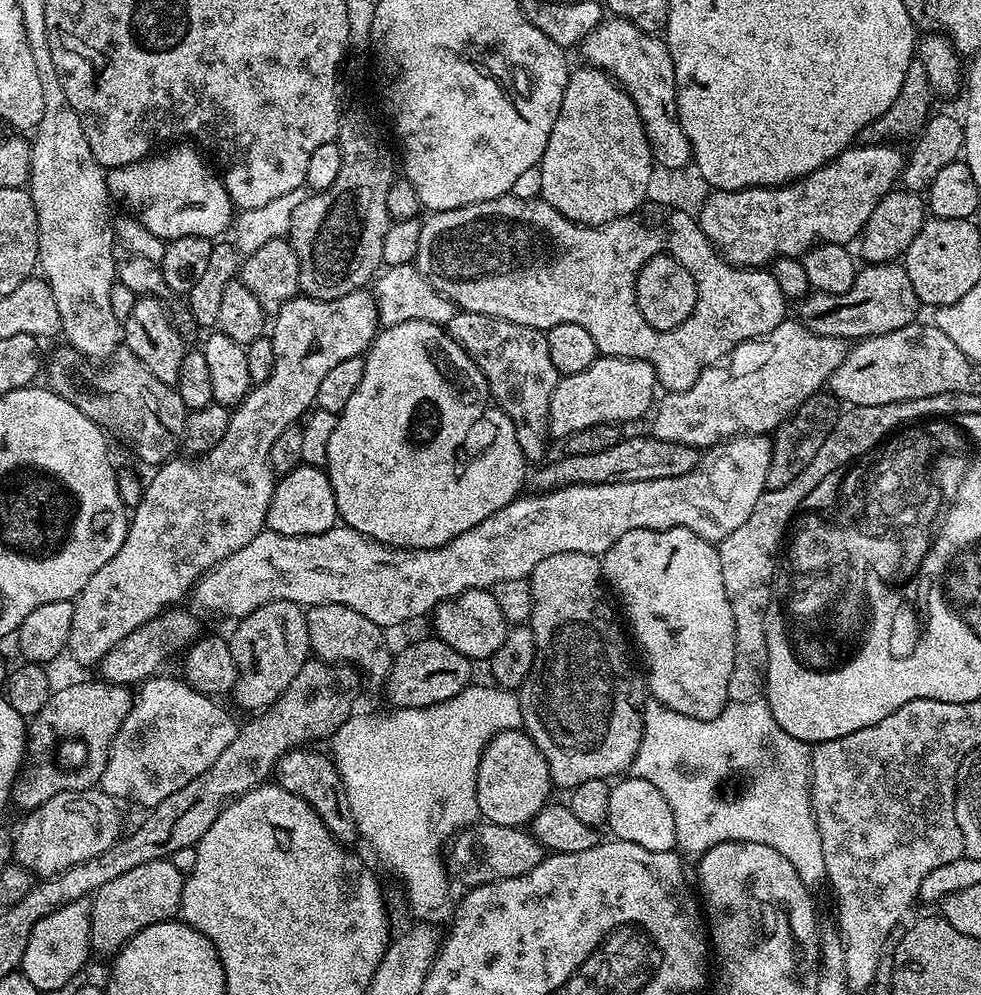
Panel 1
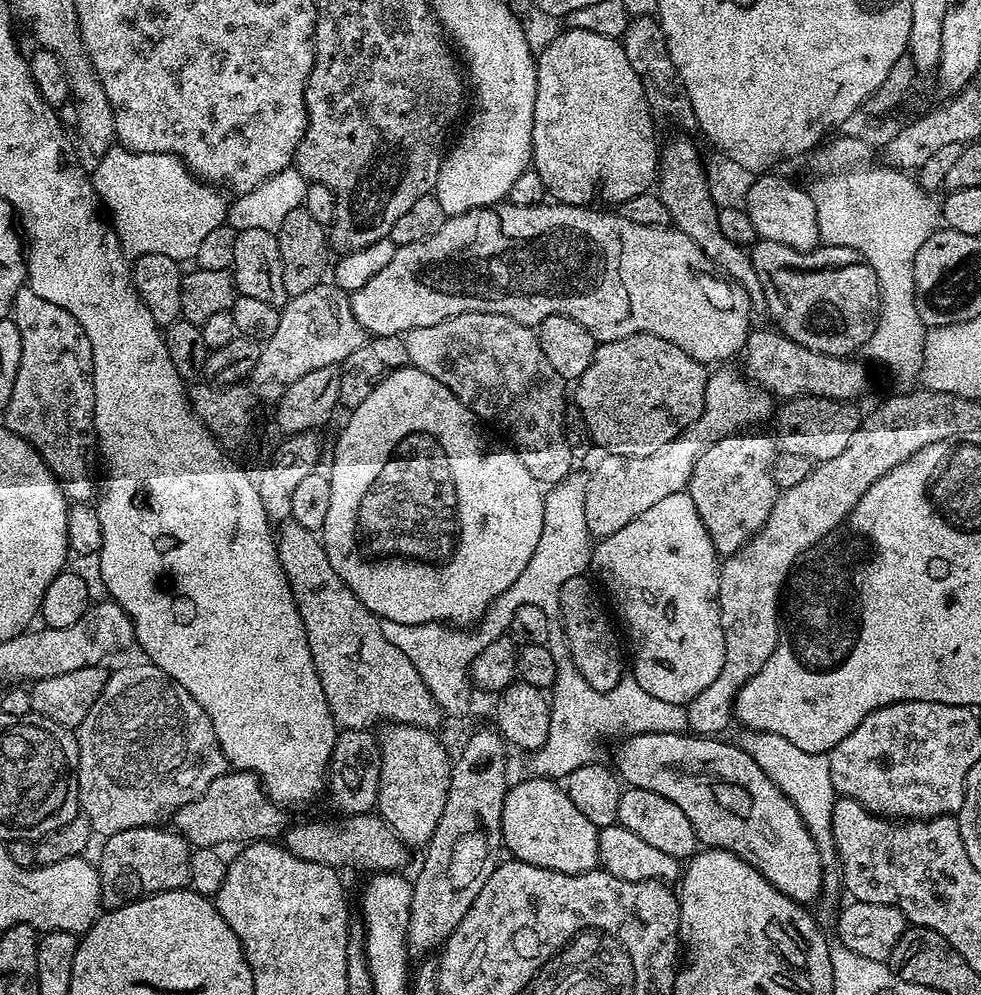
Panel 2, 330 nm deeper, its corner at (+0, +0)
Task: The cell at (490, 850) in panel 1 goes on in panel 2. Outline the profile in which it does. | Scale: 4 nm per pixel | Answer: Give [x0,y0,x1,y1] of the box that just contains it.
[282,814,410,873]

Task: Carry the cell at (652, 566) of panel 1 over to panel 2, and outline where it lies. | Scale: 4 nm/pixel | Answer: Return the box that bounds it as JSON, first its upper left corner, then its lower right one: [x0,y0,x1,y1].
[592,491,726,706]

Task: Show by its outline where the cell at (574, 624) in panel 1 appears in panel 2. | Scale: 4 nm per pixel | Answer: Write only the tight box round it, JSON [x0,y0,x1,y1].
[561,574,626,692]

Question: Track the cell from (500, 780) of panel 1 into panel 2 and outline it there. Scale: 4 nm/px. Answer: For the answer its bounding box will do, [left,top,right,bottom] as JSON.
[502,775,599,874]

